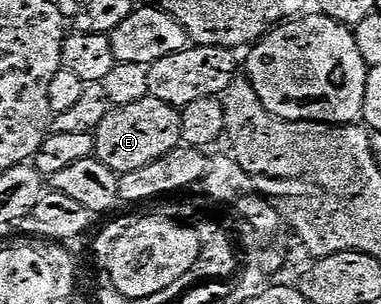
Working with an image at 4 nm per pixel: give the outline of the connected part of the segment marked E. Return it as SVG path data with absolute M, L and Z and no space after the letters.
M149 97L103 114L93 132L94 155L111 171L121 173L140 169L174 151L182 143L181 110Z

